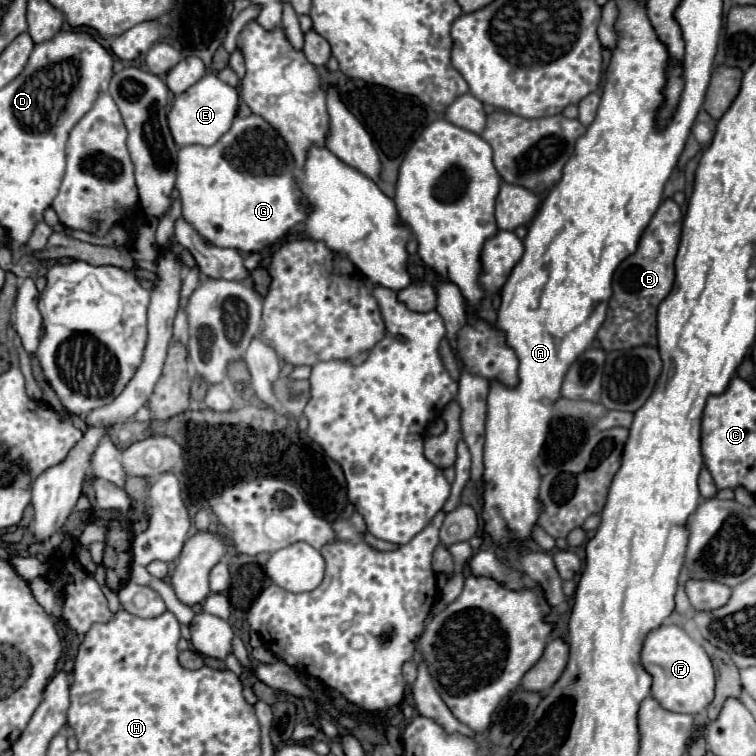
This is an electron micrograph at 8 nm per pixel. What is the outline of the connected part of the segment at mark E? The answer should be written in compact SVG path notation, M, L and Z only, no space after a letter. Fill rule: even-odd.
M207 73L201 81L189 87L185 93L175 97L173 107L167 115L169 129L179 147L183 145L215 145L221 135L225 135L233 123L239 107L239 91L223 83L215 73Z

